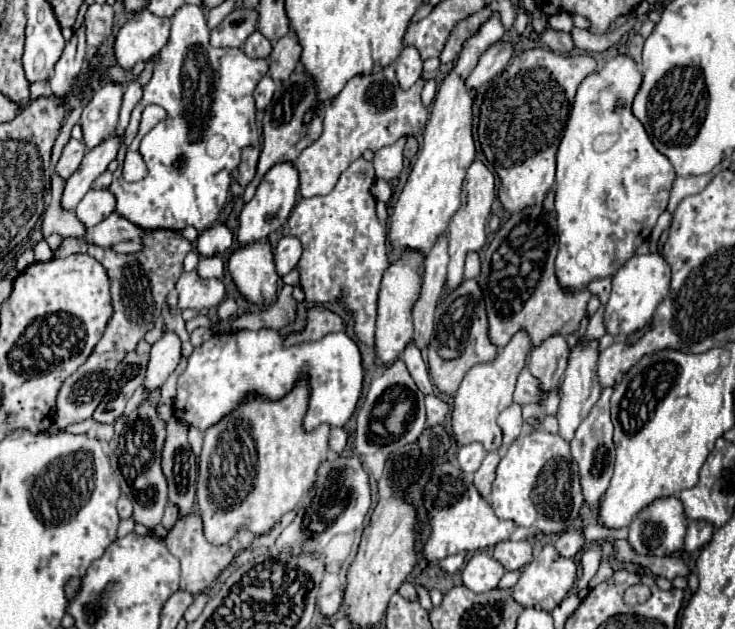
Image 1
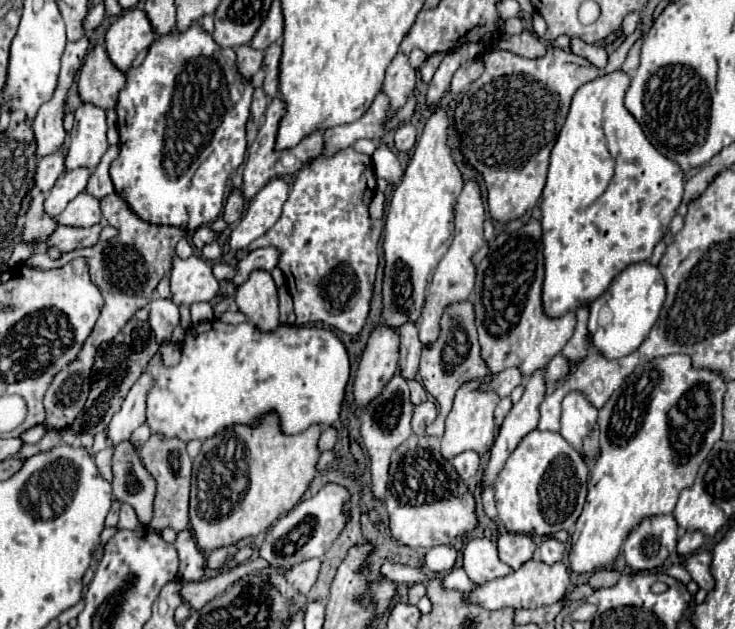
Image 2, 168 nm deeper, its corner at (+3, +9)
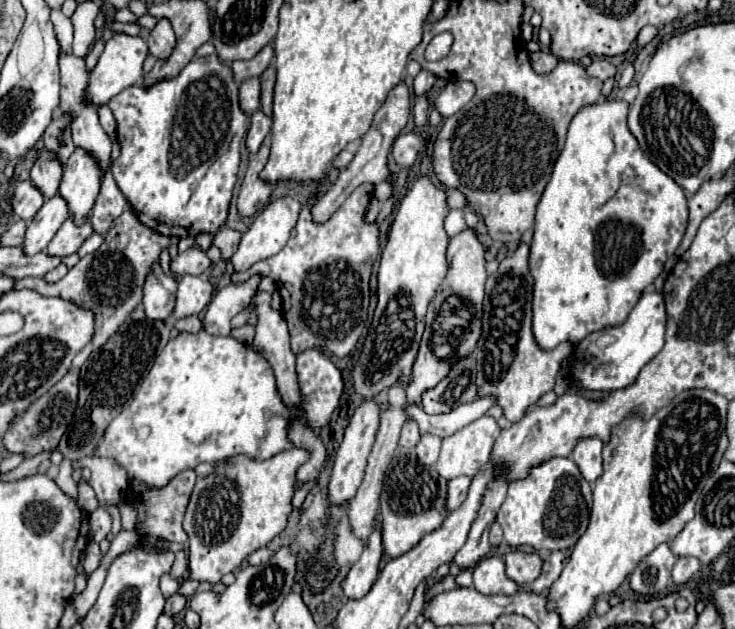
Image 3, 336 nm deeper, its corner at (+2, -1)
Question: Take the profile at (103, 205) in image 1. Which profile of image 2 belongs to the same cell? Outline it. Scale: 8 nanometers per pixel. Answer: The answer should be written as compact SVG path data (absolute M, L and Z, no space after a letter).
M81 192L77 198L73 198L67 208L57 216L59 226L79 226L79 228L89 228L93 224L101 222L101 210L99 210L99 200L93 196Z

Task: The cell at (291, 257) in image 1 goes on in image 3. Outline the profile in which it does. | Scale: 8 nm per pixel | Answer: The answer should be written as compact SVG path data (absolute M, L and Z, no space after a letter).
M254 274L244 282L228 284L222 290L218 290L212 302L208 304L208 310L202 320L206 332L228 336L232 330L230 318L236 316L240 310L248 308L248 304L252 302L252 296L258 292L260 280L262 280L260 274Z

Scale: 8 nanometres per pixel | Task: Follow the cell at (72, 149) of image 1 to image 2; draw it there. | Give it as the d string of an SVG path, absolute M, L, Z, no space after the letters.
M59 152L59 156L45 156L37 160L37 170L35 170L35 186L47 194L55 180L59 178L59 174L63 174L63 152Z

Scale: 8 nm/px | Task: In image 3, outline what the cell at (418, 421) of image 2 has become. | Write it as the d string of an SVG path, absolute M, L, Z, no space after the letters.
M422 434L420 442L416 444L416 454L418 454L418 458L420 458L424 464L434 464L436 458L438 458L438 452L440 452L440 442L442 442L440 436Z

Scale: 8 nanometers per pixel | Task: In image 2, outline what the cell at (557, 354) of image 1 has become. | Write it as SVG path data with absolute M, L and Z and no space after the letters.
M535 372L531 380L525 380L525 394L523 398L513 404L509 414L505 416L501 430L497 434L497 440L491 448L489 462L485 466L483 478L481 478L481 488L483 486L493 486L495 478L505 466L505 460L509 454L519 446L519 442L537 428L539 422L539 400L545 396L545 378L543 372Z

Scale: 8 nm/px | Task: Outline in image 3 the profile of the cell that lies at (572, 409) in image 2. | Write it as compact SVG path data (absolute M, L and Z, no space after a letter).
M580 438L570 458L590 484L602 474L602 442L598 438Z

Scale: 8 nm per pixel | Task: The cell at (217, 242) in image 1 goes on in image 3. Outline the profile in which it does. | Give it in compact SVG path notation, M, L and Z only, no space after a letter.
M200 246L188 248L186 252L178 254L178 258L170 264L172 272L178 272L178 274L204 274L208 266L210 266L210 260L206 252L200 250Z

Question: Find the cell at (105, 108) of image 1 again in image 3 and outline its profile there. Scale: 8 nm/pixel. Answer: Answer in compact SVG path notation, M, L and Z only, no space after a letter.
M76 148L72 158L66 162L66 170L60 182L60 196L68 202L70 214L78 226L90 216L100 190L100 178L102 174L100 166L96 166L96 158Z

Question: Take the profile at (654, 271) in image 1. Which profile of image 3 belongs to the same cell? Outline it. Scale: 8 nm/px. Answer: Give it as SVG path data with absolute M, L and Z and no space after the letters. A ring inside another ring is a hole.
M644 292L628 318L618 324L598 332L588 334L576 348L576 364L572 370L572 380L580 380L584 388L590 390L618 390L632 384L638 372L662 350L664 346L664 326L666 326L666 306L660 292ZM602 340L610 340L602 346Z

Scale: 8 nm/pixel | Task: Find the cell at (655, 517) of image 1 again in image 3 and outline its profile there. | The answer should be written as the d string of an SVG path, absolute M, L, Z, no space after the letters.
M660 544L648 558L642 558L636 570L630 574L630 588L640 596L656 596L660 594L670 580L672 566L676 556L672 554L668 544Z

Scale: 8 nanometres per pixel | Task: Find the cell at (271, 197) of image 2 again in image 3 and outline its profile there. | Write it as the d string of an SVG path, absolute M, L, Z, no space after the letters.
M284 196L284 198L272 200L260 214L256 214L256 218L250 224L248 232L242 234L242 242L240 242L238 250L230 258L234 270L246 270L252 264L256 264L256 262L260 262L264 258L270 258L278 250L282 250L282 246L288 242L290 230L294 228L296 220L298 220L298 212L300 212L300 202L294 200L294 198L290 198L290 196Z

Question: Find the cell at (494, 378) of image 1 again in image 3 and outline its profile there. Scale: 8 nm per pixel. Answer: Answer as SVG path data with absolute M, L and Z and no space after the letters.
M482 416L476 422L470 422L456 434L442 440L440 458L436 470L446 480L456 476L474 476L480 466L486 466L490 460L494 442L500 434L500 426L492 416Z

